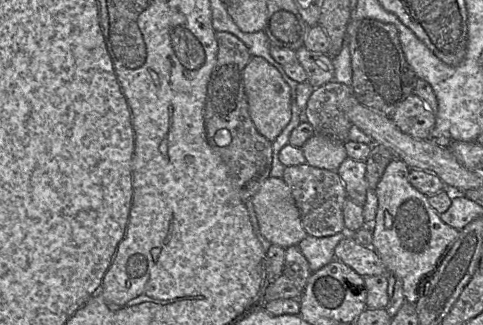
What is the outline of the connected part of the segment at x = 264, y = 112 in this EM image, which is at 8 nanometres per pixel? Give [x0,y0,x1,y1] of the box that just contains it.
[243,57,291,142]

